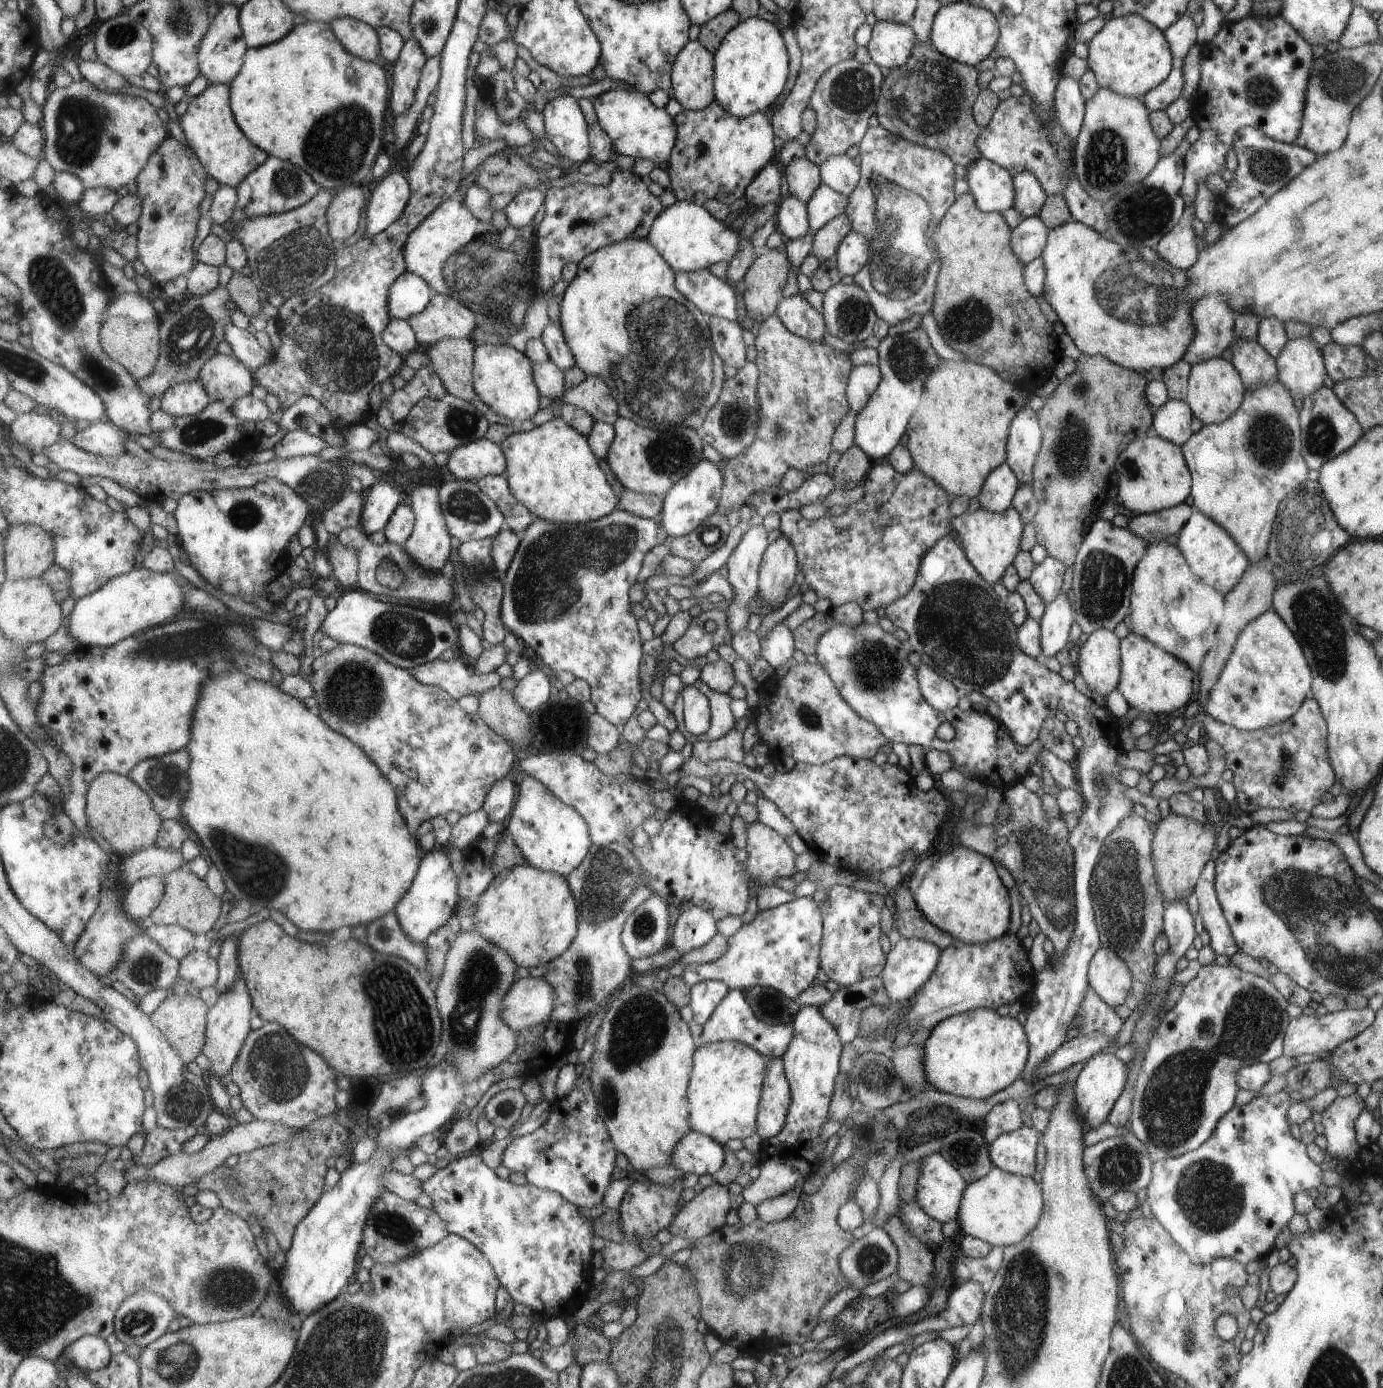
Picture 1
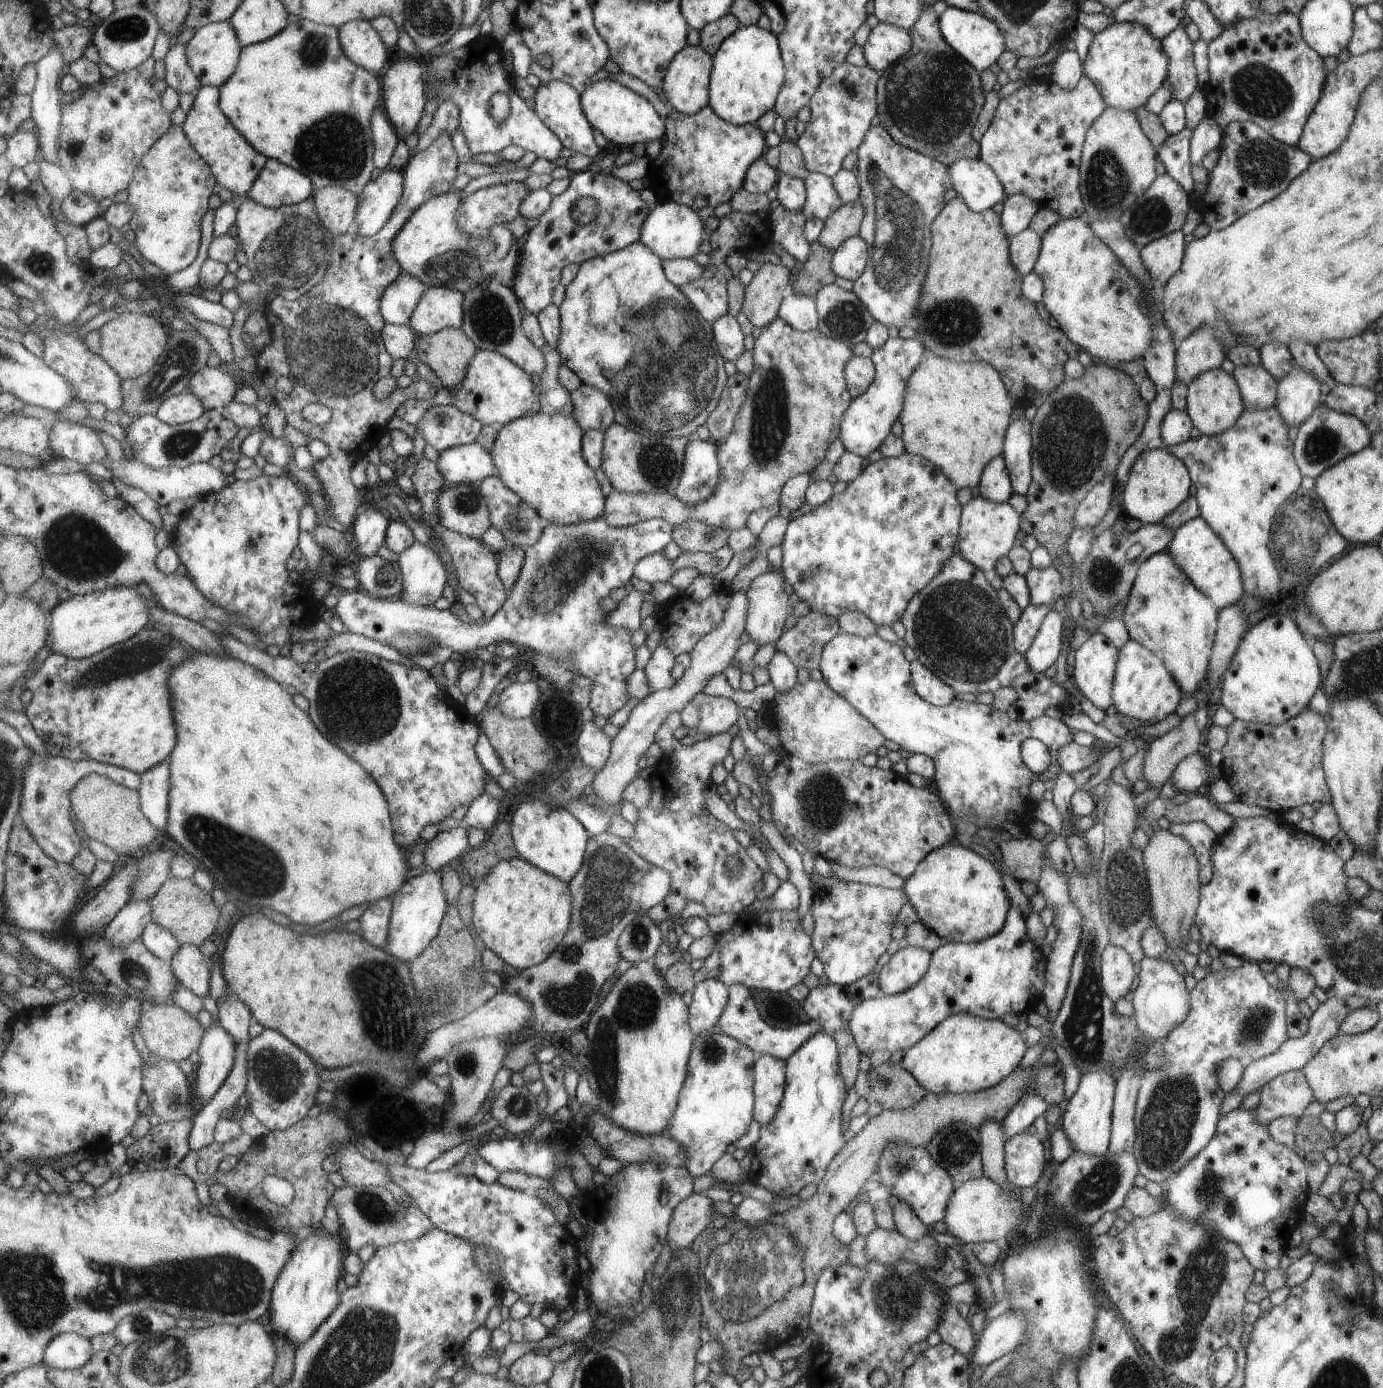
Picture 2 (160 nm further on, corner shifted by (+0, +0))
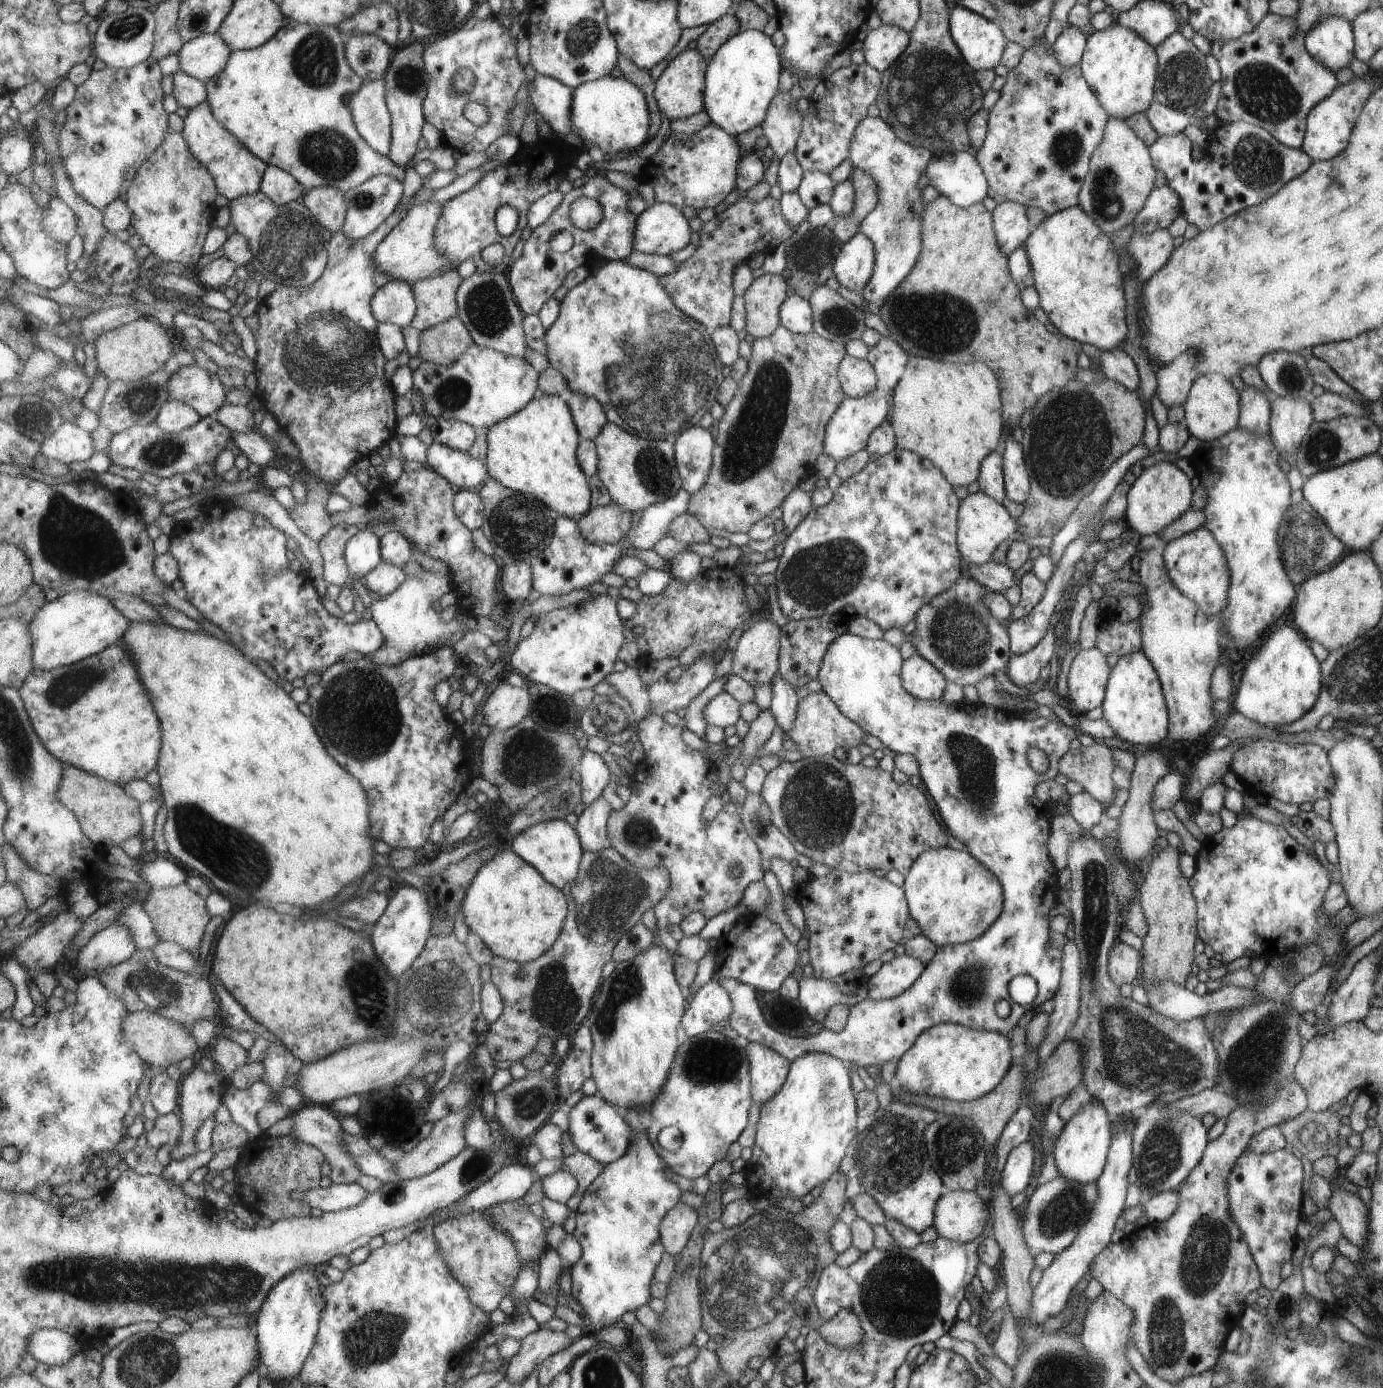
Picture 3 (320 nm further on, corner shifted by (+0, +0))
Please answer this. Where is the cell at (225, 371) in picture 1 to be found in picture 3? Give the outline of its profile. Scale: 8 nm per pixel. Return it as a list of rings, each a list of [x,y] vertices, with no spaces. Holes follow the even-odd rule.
[[[197,365],[181,367],[171,375],[165,385],[168,392],[169,401],[177,401],[194,408],[202,417],[212,415],[217,412],[225,403],[228,397],[228,389],[223,386],[221,378],[216,373]]]

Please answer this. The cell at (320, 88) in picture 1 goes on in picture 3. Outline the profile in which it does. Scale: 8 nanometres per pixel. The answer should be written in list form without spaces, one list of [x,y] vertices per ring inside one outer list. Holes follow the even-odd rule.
[[[291,21],[285,25],[271,40],[254,49],[245,49],[233,51],[224,72],[220,72],[217,76],[206,80],[208,88],[207,101],[210,102],[214,115],[219,122],[232,132],[249,150],[259,158],[262,158],[268,165],[275,165],[283,170],[290,171],[295,175],[299,182],[306,186],[310,191],[315,187],[335,187],[346,193],[348,190],[363,184],[367,179],[377,175],[391,175],[405,182],[405,169],[395,164],[388,156],[377,152],[361,134],[353,120],[352,108],[350,102],[352,96],[367,82],[362,76],[355,72],[346,55],[346,40],[343,32],[337,25],[312,25],[309,23],[300,23],[299,21]]]

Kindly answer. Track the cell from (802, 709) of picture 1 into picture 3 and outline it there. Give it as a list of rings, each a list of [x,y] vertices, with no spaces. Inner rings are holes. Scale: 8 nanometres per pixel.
[[[823,691],[807,693],[796,704],[795,718],[792,729],[788,732],[786,746],[798,750],[803,757],[814,757],[824,754],[832,754],[838,746],[849,748],[862,742],[864,732],[862,728],[847,718],[846,715],[835,706],[834,701]]]

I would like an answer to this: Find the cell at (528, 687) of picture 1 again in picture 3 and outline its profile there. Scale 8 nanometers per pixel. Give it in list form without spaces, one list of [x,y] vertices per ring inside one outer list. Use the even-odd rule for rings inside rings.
[[[505,681],[488,696],[481,709],[483,722],[491,730],[504,731],[529,717],[531,694],[527,687],[515,687]]]

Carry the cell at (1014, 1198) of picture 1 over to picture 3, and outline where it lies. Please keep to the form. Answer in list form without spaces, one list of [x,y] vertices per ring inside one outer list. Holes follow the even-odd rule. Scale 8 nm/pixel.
[[[957,1189],[938,1198],[932,1226],[938,1237],[963,1245],[979,1236],[989,1221],[988,1208],[979,1195]]]

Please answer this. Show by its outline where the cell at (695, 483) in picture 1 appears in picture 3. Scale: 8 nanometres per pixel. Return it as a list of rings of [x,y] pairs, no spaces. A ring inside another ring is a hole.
[[[692,426],[676,438],[676,459],[682,474],[682,488],[689,494],[702,488],[710,473],[713,438],[705,428]]]

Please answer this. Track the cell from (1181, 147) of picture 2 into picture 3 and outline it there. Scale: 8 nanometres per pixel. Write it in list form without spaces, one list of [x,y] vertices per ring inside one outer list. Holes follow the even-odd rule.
[[[1233,121],[1219,124],[1206,135],[1205,158],[1201,162],[1191,159],[1191,141],[1185,134],[1177,133],[1171,136],[1158,136],[1149,146],[1150,159],[1154,169],[1166,178],[1166,185],[1178,194],[1182,205],[1181,216],[1199,231],[1210,229],[1225,217],[1232,216],[1240,210],[1267,200],[1277,193],[1293,176],[1301,174],[1311,166],[1311,159],[1300,148],[1294,149],[1280,143],[1270,131],[1244,123]]]

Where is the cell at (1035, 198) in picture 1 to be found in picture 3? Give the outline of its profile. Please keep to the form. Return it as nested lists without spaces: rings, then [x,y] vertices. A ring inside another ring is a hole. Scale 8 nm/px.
[[[1003,201],[995,205],[991,214],[998,248],[1003,256],[1009,257],[1029,236],[1026,208],[1013,201]]]

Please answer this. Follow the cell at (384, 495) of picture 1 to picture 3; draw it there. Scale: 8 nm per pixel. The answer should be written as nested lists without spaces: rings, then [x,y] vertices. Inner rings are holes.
[[[357,531],[355,536],[347,543],[344,551],[347,568],[359,581],[363,581],[366,574],[369,574],[378,564],[381,564],[383,557],[380,549],[381,537],[371,531]]]

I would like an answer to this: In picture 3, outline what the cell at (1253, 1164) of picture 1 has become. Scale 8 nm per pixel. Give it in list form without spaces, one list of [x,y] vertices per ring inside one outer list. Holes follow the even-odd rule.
[[[1284,1149],[1259,1154],[1247,1150],[1237,1158],[1228,1175],[1228,1210],[1233,1222],[1242,1231],[1247,1246],[1250,1246],[1261,1285],[1271,1292],[1281,1284],[1279,1270],[1291,1258],[1295,1246],[1295,1226],[1299,1222],[1303,1196],[1301,1182],[1301,1160]]]

